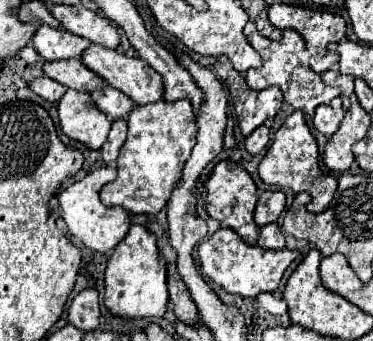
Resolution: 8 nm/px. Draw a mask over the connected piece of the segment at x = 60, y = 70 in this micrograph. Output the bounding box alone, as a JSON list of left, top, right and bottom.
[43,59,105,91]

